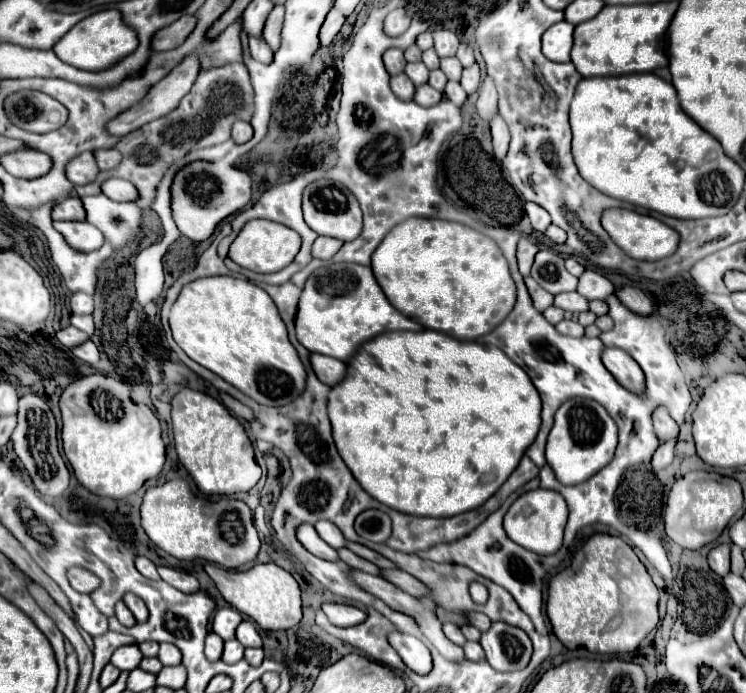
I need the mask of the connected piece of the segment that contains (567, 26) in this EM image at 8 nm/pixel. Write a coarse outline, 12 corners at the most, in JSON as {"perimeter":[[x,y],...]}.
{"perimeter":[[551,25],[543,33],[543,55],[569,61],[573,25]]}

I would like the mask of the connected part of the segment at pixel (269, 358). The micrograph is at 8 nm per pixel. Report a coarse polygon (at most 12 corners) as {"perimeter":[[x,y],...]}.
{"perimeter":[[247,279],[187,283],[169,325],[187,357],[261,405],[305,369]]}

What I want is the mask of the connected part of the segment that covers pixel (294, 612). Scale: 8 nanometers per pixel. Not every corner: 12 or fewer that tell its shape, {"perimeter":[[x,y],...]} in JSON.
{"perimeter":[[275,563],[205,565],[223,599],[261,629],[301,621],[301,591]]}

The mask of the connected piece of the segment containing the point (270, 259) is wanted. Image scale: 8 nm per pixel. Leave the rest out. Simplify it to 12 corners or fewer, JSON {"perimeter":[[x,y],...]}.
{"perimeter":[[275,221],[245,223],[229,257],[275,273],[295,259],[301,237]]}

